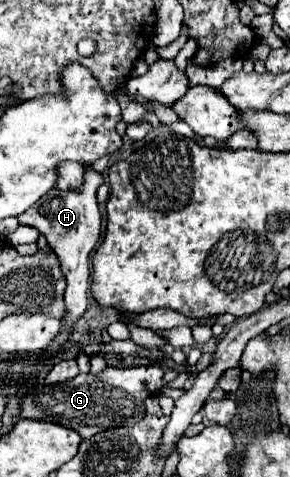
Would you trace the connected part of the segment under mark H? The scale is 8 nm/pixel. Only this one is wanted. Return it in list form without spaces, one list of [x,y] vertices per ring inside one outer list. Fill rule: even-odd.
[[[85,164],[85,182],[79,186],[79,190],[63,192],[59,188],[53,188],[43,196],[43,200],[35,202],[29,210],[25,210],[21,216],[17,216],[19,224],[37,228],[39,234],[49,242],[53,252],[57,254],[61,262],[61,270],[67,280],[67,290],[65,290],[65,306],[67,306],[67,316],[65,316],[65,326],[59,332],[59,336],[53,340],[49,346],[51,352],[57,352],[63,348],[63,342],[69,336],[71,324],[87,310],[87,286],[89,286],[89,256],[99,240],[101,234],[101,210],[97,204],[97,188],[103,184],[103,174],[95,172],[91,164]]]

